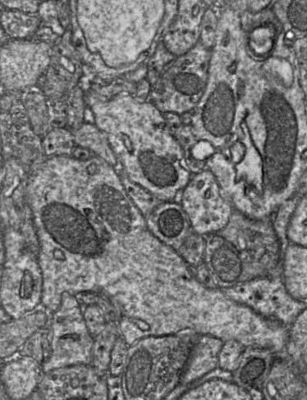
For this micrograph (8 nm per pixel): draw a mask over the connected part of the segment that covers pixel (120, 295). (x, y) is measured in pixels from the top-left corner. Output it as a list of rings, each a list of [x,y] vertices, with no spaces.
[[[73,155],[48,157],[28,176],[26,203],[31,208],[40,244],[37,258],[43,279],[41,305],[48,315],[59,309],[64,292],[73,295],[92,292],[106,298],[115,307],[120,335],[128,346],[148,336],[197,333],[211,335],[223,342],[236,340],[245,348],[269,349],[275,357],[285,350],[289,327],[229,299],[219,288],[209,289],[201,284],[191,273],[192,266],[185,262],[178,251],[150,232],[146,217],[126,193],[117,168],[101,157],[93,155],[84,161]]]

